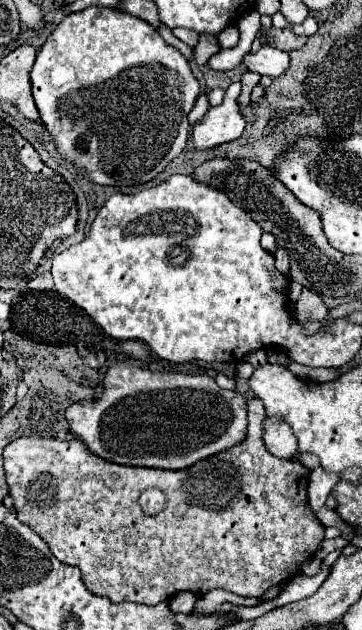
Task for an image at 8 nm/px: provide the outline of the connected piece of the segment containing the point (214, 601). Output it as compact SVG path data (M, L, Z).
M215 589L207 592L196 601L193 611L204 614L212 614L218 611L218 607L225 602L234 606L243 605L247 607L256 607L263 603L257 598L242 598L222 589Z

